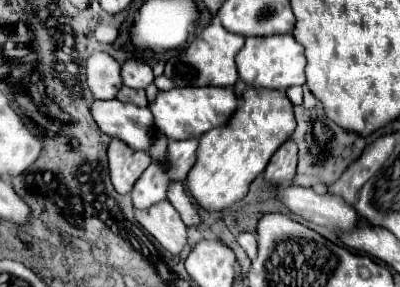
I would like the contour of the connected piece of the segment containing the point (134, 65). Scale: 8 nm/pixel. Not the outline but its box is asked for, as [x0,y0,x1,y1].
[121,59,155,89]

